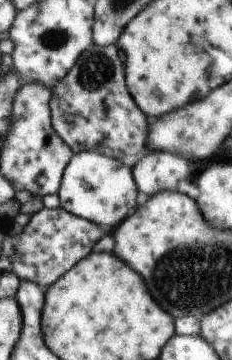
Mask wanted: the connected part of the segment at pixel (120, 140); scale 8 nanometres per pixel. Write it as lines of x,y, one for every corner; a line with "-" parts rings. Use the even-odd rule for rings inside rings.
93,44
87,48
53,88
49,106
52,126
73,154
90,151
122,160
124,156
146,152
148,120
129,93
116,44
106,47

